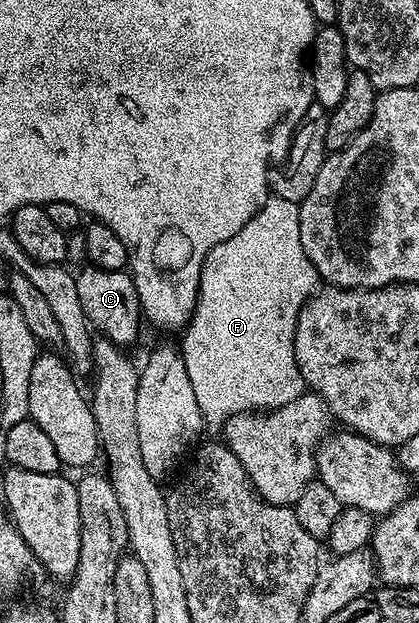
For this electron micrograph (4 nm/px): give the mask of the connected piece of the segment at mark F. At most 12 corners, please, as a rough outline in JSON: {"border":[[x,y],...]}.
{"border":[[299,204],[208,253],[181,335],[204,424],[305,394]]}

